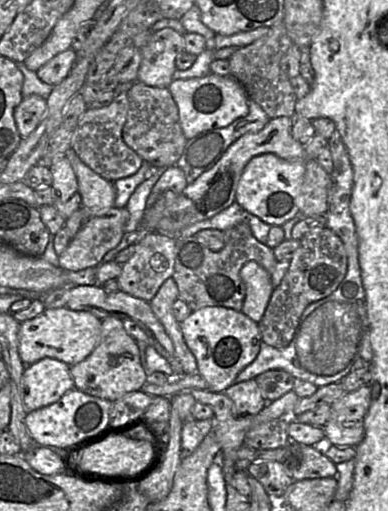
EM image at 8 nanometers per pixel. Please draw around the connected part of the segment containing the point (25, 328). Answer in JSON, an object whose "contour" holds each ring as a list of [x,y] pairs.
{"contour":[[[68,308],[46,309],[31,320],[20,323],[18,352],[21,361],[31,365],[43,358],[54,358],[72,366],[85,360],[100,340],[102,321],[87,311]]]}

